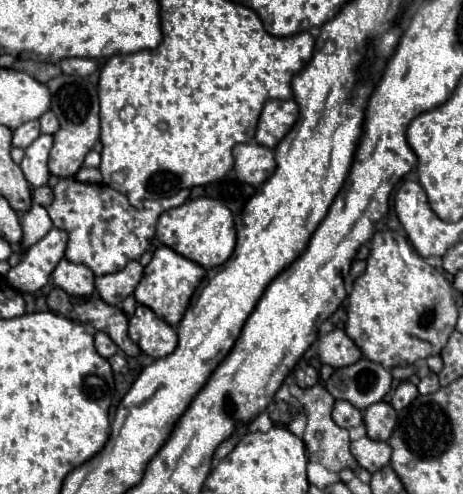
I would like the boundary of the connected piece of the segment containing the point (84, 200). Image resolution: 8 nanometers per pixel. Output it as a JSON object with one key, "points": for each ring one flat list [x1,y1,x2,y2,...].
{"points":[[75,178,59,180,53,188,53,204,47,208,53,226,63,228,69,234,69,244,65,258,75,264,83,264,93,270,95,276,119,272,127,262,139,260,145,250,149,250,151,240,155,237,155,224,159,216,183,204,190,196,189,189,183,189,171,198,147,199,143,209,133,208,125,194,113,190,105,184,85,184]]}

